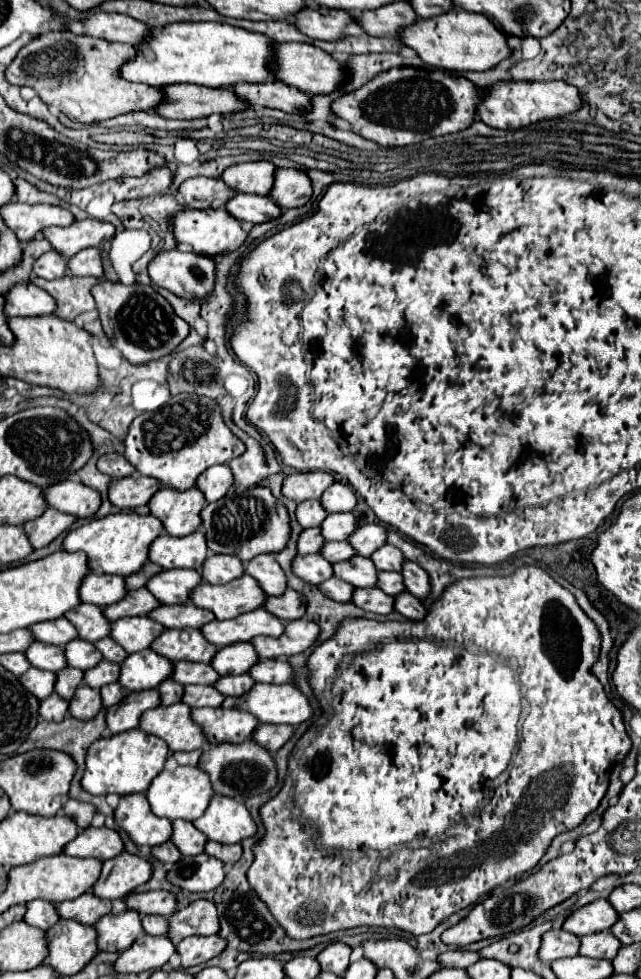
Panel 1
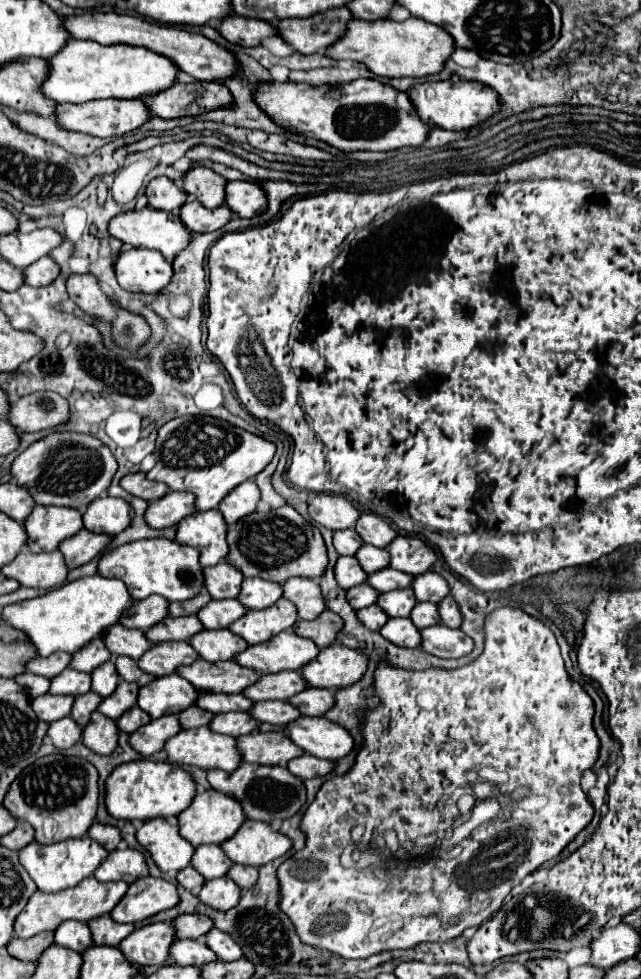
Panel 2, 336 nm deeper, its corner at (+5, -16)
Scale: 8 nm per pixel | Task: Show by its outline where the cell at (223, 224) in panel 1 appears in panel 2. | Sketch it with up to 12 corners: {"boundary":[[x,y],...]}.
{"boundary":[[176,212],[114,216],[108,230],[134,248],[152,248],[172,262],[192,232]]}

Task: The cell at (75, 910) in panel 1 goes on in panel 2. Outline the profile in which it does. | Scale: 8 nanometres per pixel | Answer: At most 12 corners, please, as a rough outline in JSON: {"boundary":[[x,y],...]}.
{"boundary":[[110,916],[90,920],[94,944],[118,946],[134,924]]}

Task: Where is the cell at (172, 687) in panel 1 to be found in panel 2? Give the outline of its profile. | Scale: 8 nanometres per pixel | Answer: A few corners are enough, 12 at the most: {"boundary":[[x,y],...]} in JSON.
{"boundary":[[190,706],[178,714],[182,728],[200,728],[212,712]]}

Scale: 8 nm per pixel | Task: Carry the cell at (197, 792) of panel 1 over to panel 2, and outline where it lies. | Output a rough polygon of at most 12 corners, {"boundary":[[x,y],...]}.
{"boundary":[[204,790],[178,816],[194,846],[222,844],[246,820],[238,800]]}

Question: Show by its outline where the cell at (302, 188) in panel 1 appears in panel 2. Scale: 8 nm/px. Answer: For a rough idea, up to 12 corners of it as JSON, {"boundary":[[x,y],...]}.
{"boundary":[[228,182],[226,206],[240,218],[266,210],[258,182]]}

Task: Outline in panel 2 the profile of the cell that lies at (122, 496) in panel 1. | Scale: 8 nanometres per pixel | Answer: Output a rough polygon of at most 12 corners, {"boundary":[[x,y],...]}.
{"boundary":[[168,492],[148,504],[150,528],[196,512],[194,494]]}

